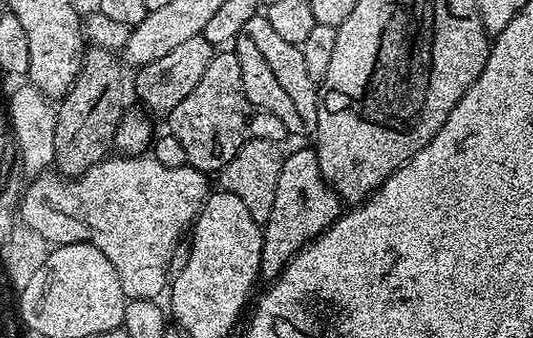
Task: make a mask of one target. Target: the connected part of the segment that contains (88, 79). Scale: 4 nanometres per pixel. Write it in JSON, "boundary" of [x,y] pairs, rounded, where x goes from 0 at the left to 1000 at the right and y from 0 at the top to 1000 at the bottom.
{"boundary":[[[161,139],[152,213],[105,311],[99,485],[116,521],[154,521],[171,488],[206,459],[227,334],[238,320],[235,260],[227,251],[229,192],[223,178],[220,192],[220,178],[199,142]]]}

